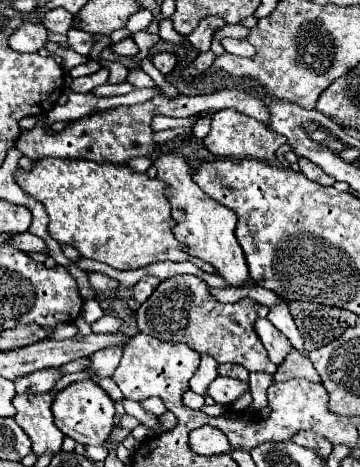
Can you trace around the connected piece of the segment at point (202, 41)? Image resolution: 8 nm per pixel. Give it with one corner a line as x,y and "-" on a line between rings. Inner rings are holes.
205,18
205,30
195,30
187,36
187,40
191,42
193,48
197,48
199,52
207,52
209,46
211,46
211,36
215,34
213,26
211,26
211,20

